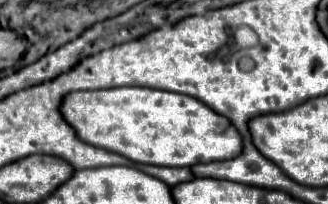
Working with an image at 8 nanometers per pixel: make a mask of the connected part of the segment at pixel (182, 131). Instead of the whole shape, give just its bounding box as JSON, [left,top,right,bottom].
[60,87,242,167]

